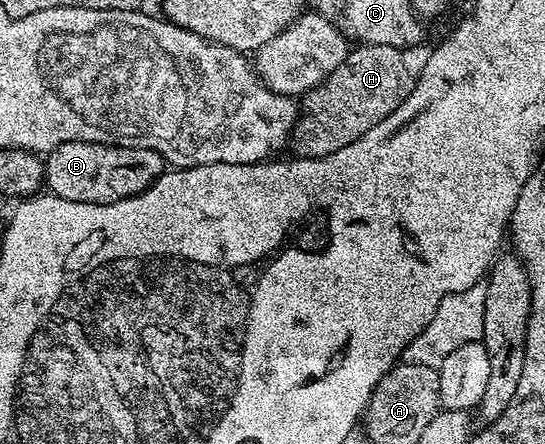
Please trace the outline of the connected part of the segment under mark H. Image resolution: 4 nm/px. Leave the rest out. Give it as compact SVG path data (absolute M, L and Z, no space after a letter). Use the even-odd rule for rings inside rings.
M389 44L356 45L340 66L323 82L302 95L301 113L289 139L300 158L324 158L345 144L353 144L373 124L381 124L415 87L416 75L402 49Z

